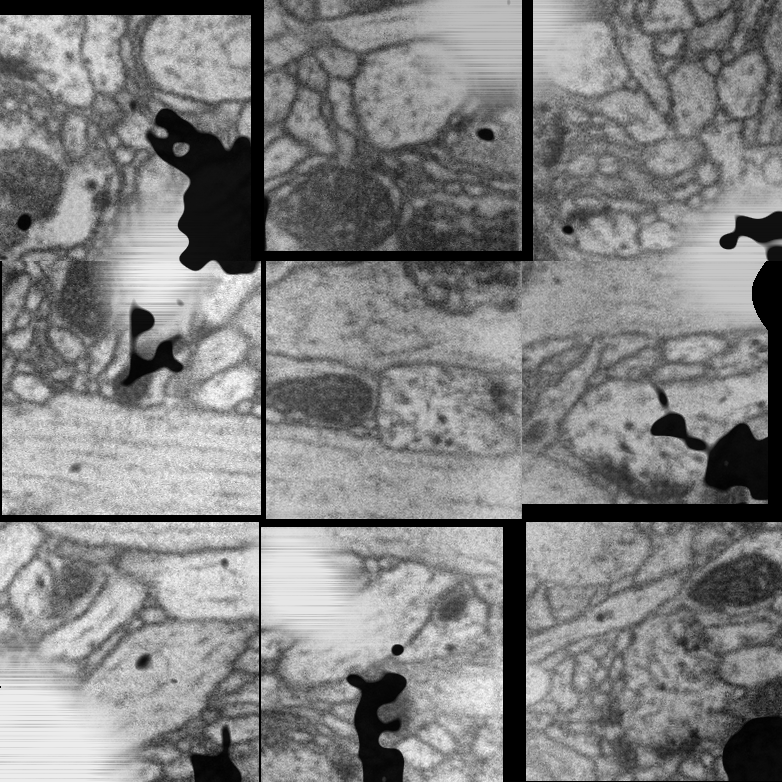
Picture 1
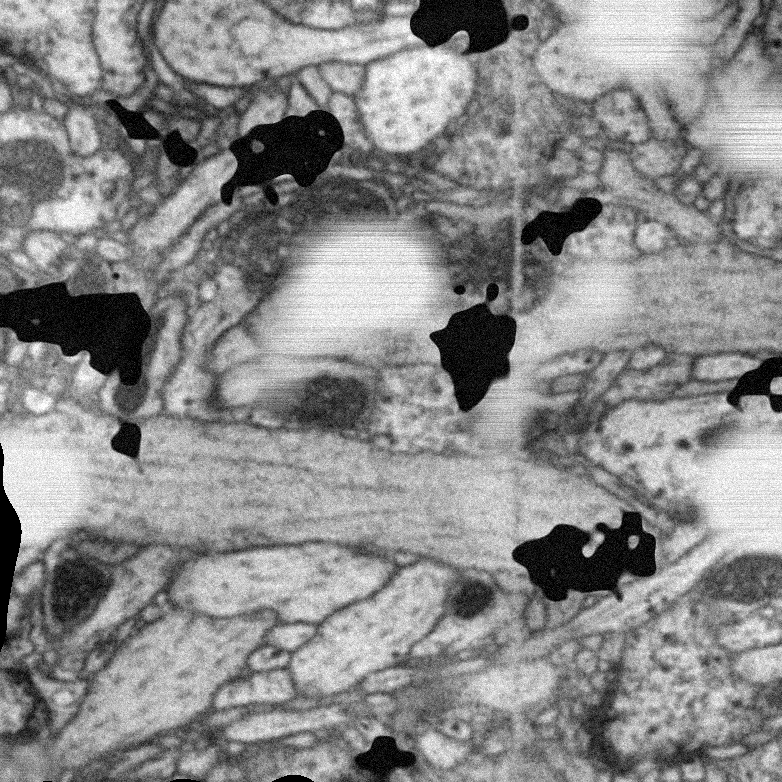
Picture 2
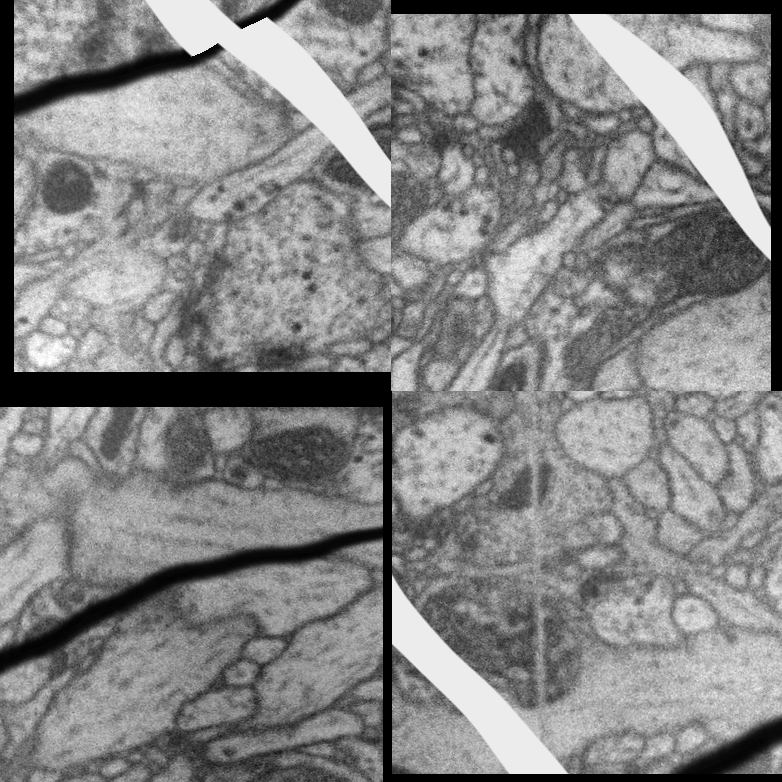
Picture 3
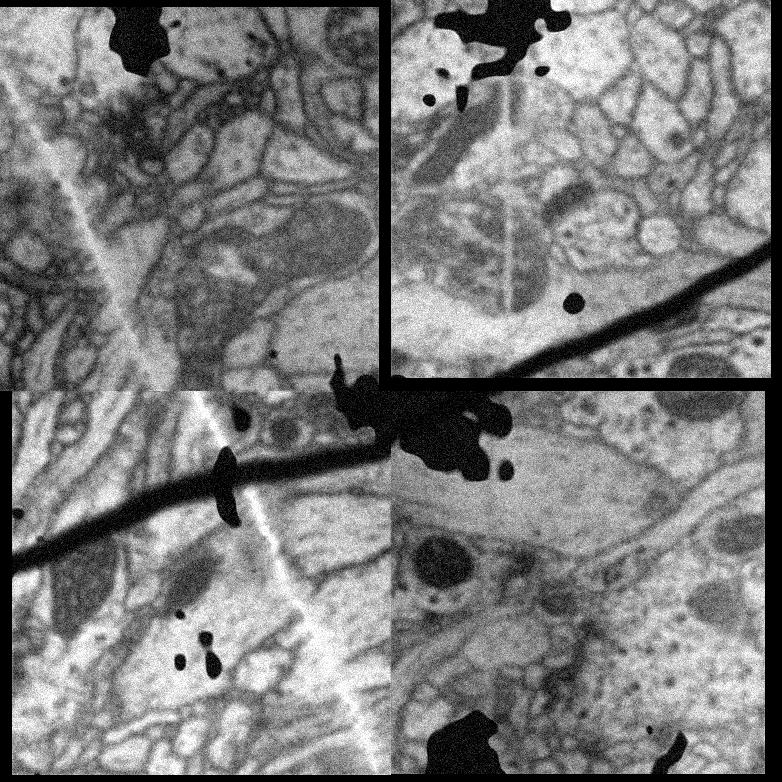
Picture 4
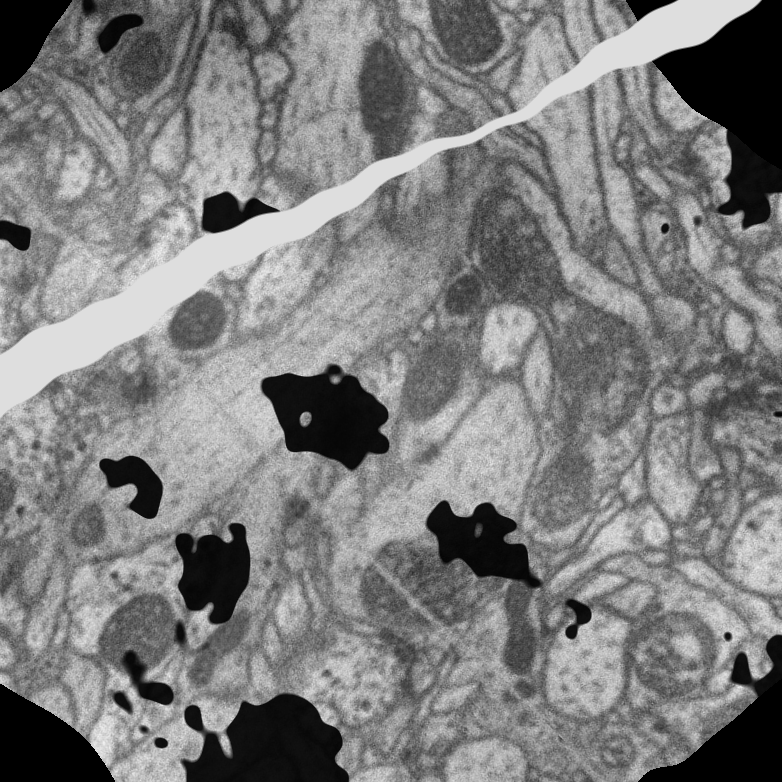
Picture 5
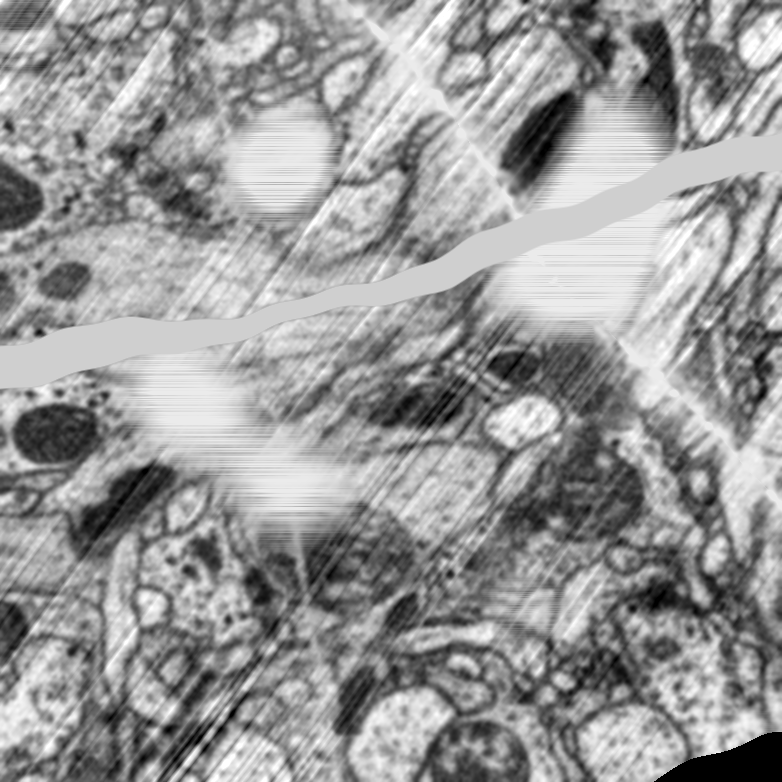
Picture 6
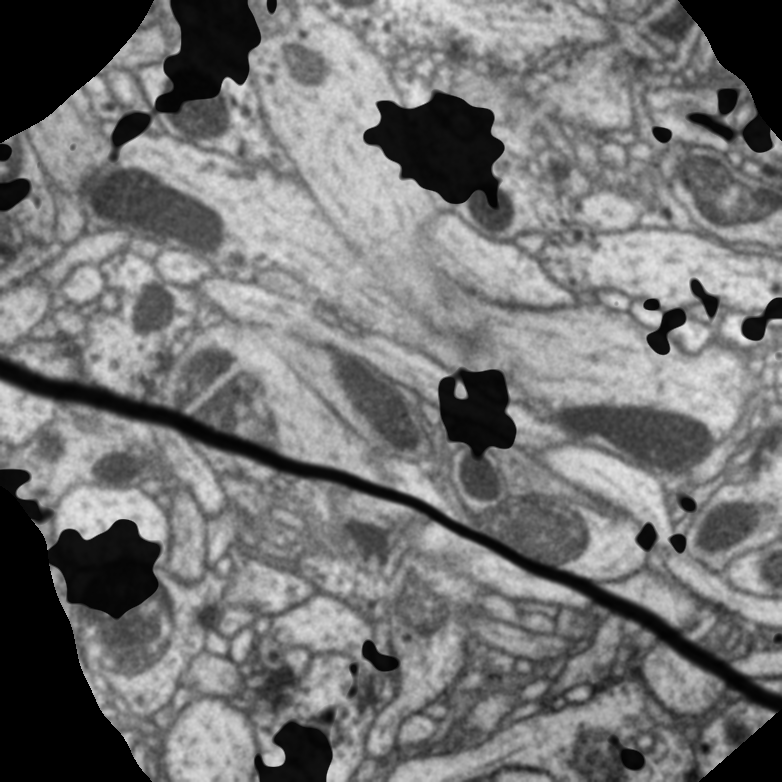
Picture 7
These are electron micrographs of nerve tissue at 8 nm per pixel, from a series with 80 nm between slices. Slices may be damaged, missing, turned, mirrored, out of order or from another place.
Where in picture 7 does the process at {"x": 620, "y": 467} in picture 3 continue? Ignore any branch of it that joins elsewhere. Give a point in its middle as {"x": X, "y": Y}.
{"x": 15, "y": 399}

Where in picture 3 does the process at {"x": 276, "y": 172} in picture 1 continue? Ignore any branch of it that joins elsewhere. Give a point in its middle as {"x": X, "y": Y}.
{"x": 667, "y": 186}

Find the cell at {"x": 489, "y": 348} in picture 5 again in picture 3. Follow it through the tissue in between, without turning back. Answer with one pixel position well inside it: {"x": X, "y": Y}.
{"x": 225, "y": 429}

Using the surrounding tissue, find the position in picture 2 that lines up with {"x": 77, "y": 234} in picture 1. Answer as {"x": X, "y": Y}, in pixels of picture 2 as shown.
{"x": 87, "y": 219}

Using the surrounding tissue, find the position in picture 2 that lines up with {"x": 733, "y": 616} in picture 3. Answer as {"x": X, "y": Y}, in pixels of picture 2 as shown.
{"x": 699, "y": 237}

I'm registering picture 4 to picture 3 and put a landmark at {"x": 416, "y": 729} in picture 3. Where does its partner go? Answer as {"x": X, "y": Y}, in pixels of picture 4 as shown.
{"x": 411, "y": 315}

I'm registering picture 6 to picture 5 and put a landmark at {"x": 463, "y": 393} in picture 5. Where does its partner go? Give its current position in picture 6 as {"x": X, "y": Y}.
{"x": 462, "y": 425}

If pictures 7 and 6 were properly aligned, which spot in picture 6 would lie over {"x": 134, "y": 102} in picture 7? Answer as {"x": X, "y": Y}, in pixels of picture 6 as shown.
{"x": 17, "y": 481}

